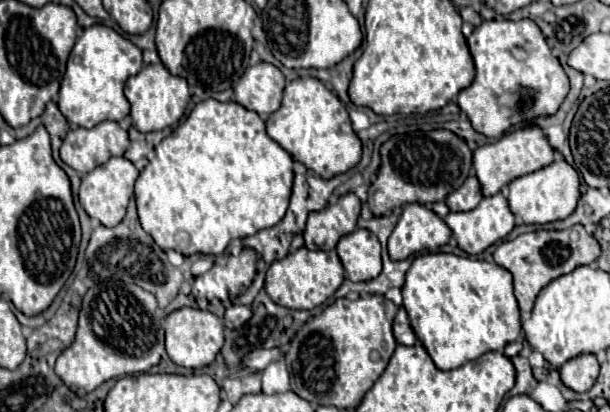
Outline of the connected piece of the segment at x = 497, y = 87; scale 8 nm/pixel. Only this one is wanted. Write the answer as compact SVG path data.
M524 18L524 20L488 20L482 22L474 32L468 36L468 46L476 64L476 78L472 84L464 90L460 90L456 102L458 106L468 114L468 120L472 122L472 128L484 136L500 138L504 132L514 128L520 122L530 122L540 116L552 116L558 112L558 106L566 98L570 84L564 68L560 66L558 58L552 56L552 50L546 44L544 34L536 26L536 22Z

